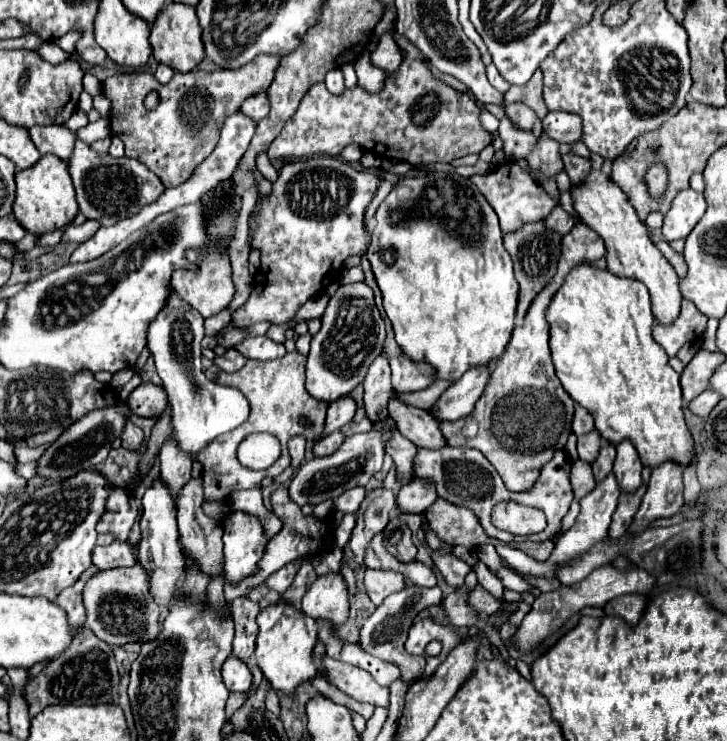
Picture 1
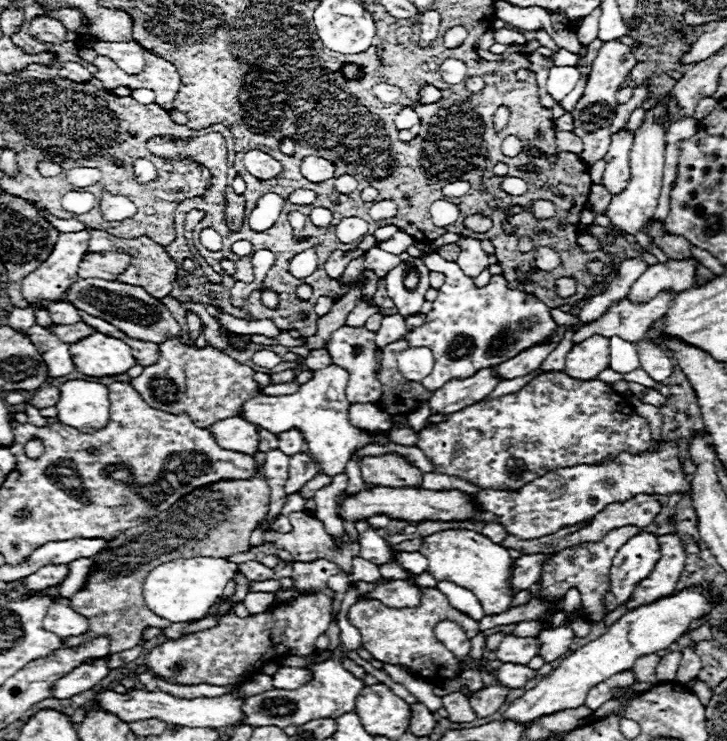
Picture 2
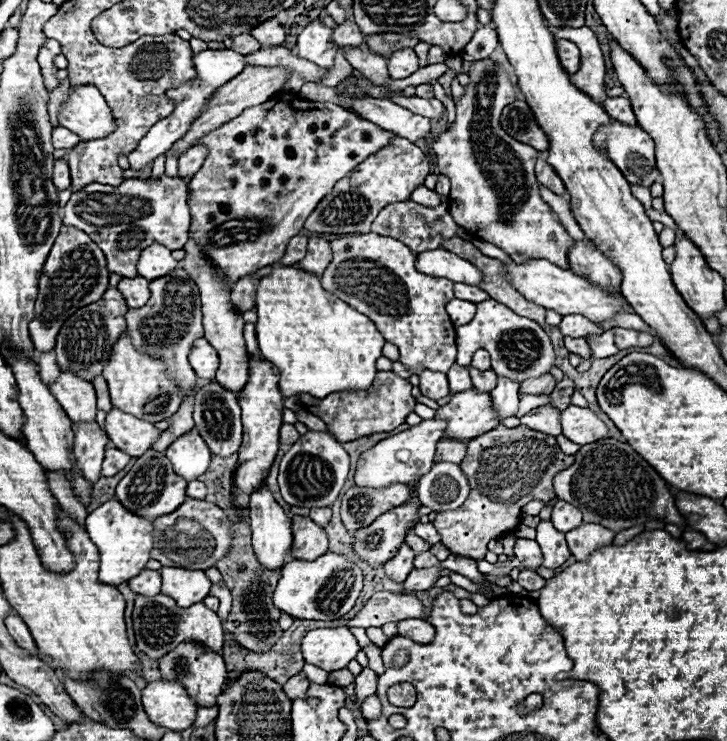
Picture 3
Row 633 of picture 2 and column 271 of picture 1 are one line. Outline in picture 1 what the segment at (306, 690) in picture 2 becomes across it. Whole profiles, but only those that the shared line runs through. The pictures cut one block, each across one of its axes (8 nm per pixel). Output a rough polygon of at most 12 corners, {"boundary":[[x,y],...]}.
{"boundary":[[266,336],[246,338],[236,346],[248,358],[274,360],[286,354],[284,344]]}

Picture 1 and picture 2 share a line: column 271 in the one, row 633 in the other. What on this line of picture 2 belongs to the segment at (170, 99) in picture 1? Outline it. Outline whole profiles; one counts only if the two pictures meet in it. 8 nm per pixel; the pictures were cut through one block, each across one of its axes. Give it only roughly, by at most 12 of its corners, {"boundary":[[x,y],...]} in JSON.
{"boundary":[[66,602],[48,608],[44,628],[58,638],[84,634],[88,620]]}

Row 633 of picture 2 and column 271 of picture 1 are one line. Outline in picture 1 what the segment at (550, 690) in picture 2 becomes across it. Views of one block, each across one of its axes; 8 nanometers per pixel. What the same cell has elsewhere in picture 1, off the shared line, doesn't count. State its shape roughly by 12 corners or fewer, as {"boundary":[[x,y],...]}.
{"boundary":[[276,602],[258,614],[256,662],[294,696],[316,678],[318,624]]}

